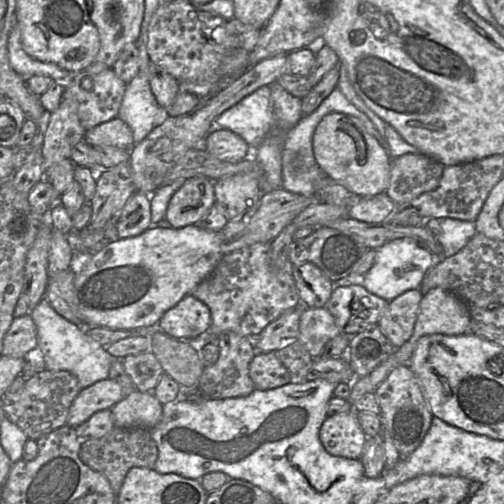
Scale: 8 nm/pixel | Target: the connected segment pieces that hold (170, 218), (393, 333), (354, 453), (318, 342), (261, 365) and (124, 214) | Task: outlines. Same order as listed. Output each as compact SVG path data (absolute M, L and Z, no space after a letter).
M195 176L186 179L173 194L168 203L165 220L173 229L196 225L214 204L214 181L204 176Z
M420 289L408 290L388 302L378 326L395 349L411 337L423 294Z
M356 410L327 417L319 430L324 449L332 456L360 459L367 436L356 419Z
M302 307L297 340L313 359L318 358L326 343L339 334L333 317L325 307Z
M275 352L256 353L250 362L249 376L256 389L269 390L291 383L291 374Z
M135 192L115 220L119 238L130 238L147 230L151 223L150 195Z

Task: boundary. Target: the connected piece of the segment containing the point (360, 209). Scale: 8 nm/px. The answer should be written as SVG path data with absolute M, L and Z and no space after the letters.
M384 192L356 202L349 209L348 218L368 224L380 224L393 214L396 206Z

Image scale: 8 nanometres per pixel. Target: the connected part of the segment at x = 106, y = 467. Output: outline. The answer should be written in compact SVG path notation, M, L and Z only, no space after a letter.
M114 427L108 434L99 438L86 441L82 444L79 452L80 460L93 470L101 473L107 478L110 483L110 486L116 495L117 503L117 494L120 491L124 479L128 471L132 468L150 468L153 469L156 463L158 456L158 449L156 443L151 437L151 429L144 427L135 427L135 428L121 428Z

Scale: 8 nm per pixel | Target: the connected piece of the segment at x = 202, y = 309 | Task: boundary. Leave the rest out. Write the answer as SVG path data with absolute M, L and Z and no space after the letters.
M191 294L166 311L157 324L168 336L184 341L215 341L208 333L210 326L209 308Z

